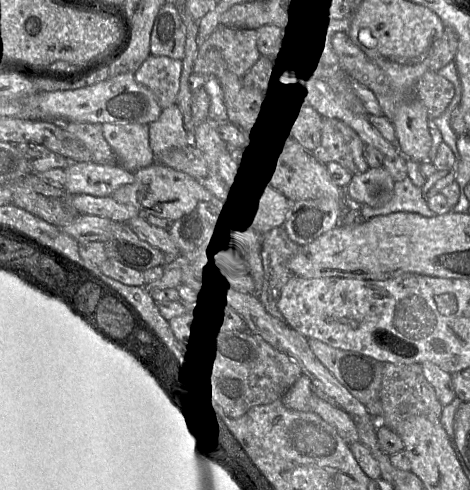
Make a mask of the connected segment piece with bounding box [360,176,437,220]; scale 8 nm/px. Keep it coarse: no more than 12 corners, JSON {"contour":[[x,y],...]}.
{"contour":[[408,176],[395,182],[393,197],[376,208],[361,205],[366,220],[401,211],[425,217],[422,188]]}

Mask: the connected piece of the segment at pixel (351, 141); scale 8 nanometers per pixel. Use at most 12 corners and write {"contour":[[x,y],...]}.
{"contour":[[324,117],[312,155],[352,174],[369,169],[366,144],[345,122]]}

